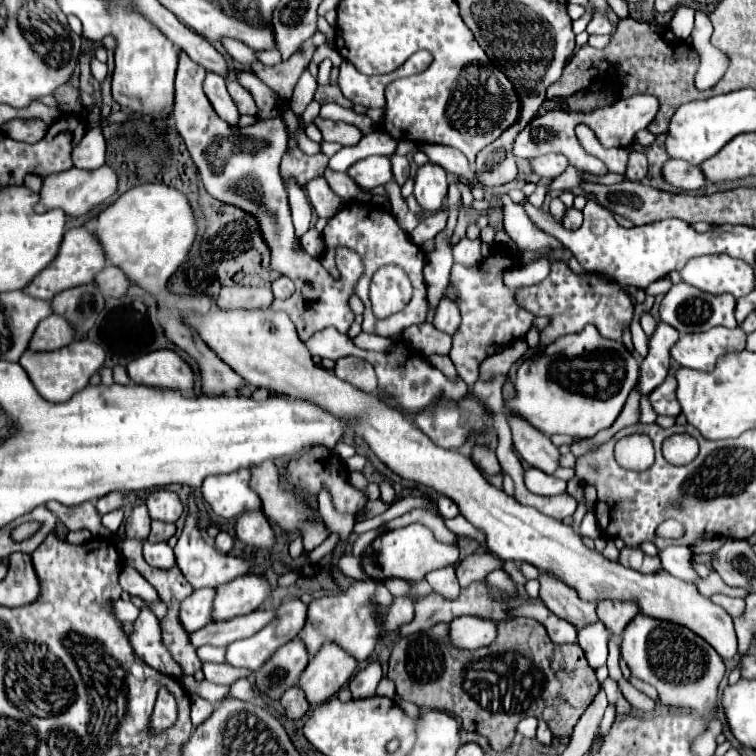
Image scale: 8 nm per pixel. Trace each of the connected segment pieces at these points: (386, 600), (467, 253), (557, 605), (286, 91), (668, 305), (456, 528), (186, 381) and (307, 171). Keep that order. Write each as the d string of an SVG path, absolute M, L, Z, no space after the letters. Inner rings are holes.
M375 581L375 585L377 585L377 591L375 591L375 595L373 595L373 601L375 601L377 605L387 607L387 605L393 601L393 595L389 593L389 589L385 587L383 581Z
M461 239L455 247L453 247L453 257L455 263L463 263L465 267L471 267L473 263L479 263L481 259L481 239L471 241L471 239Z
M539 571L539 595L543 599L543 603L561 619L573 623L575 627L583 627L589 625L593 621L597 621L597 601L583 601L575 589L567 587L563 581Z
M311 40L306 42L303 51L293 54L291 59L279 63L279 65L263 65L261 61L251 63L251 71L265 83L269 85L283 101L291 99L293 87L299 80L303 69L309 65L309 58L312 58L315 47Z
M687 283L673 285L659 305L661 321L675 327L681 335L685 333L701 333L713 327L737 327L735 321L735 297L733 295L709 295L705 291L697 291L697 287L689 287Z
M459 515L459 517L455 517L455 519L447 519L445 525L447 525L453 533L457 533L457 535L469 535L469 537L473 537L473 539L483 547L485 553L489 553L489 555L498 558L497 555L485 547L485 535L481 535L481 531L477 531L463 515Z
M159 349L137 357L127 365L127 373L133 383L149 387L165 387L179 391L193 391L195 375L191 367L171 349Z
M299 147L289 149L283 159L281 159L281 177L287 183L293 179L299 187L305 187L309 179L315 179L315 175L323 175L327 167L327 155L317 153L317 155L305 155Z

